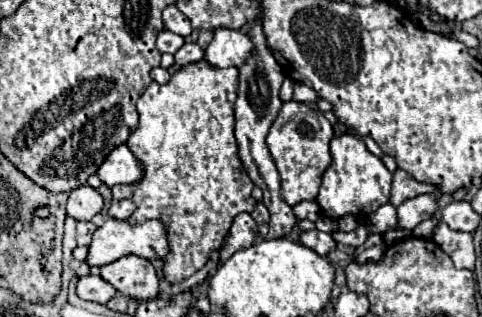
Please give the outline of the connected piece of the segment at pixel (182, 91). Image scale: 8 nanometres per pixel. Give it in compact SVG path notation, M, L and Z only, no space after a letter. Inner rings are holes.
M198 61L182 67L176 75L170 77L166 85L158 85L156 81L142 93L136 103L140 113L138 129L130 135L128 147L130 151L144 163L144 177L138 185L114 185L112 195L116 201L132 199L136 203L136 211L128 219L128 223L144 223L148 219L162 219L168 227L170 253L164 257L164 273L170 283L178 283L190 277L194 271L202 269L210 259L210 253L220 249L224 237L236 215L242 211L252 213L254 199L252 187L240 155L238 143L234 137L234 99L238 89L238 69L236 67L214 67L208 61Z

